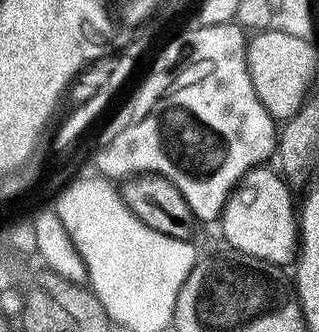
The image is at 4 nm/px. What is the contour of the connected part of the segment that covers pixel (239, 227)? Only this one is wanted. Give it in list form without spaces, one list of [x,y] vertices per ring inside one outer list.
[[[269,165],[252,169],[227,196],[219,218],[224,239],[240,255],[257,257],[278,267],[290,266],[299,246],[298,214],[289,197],[290,188],[283,177]]]

